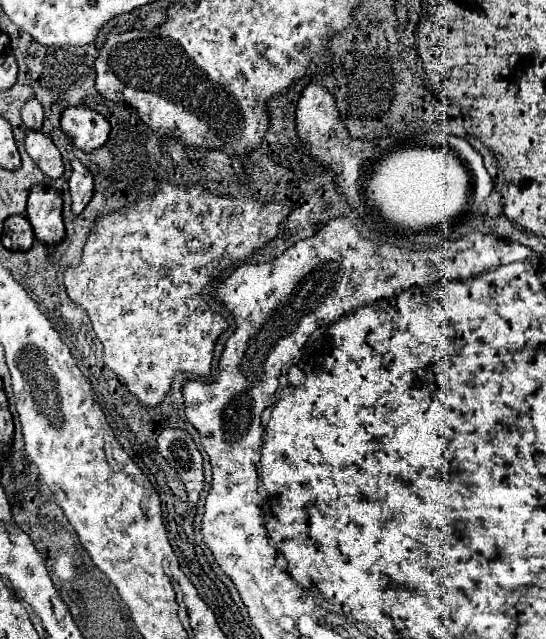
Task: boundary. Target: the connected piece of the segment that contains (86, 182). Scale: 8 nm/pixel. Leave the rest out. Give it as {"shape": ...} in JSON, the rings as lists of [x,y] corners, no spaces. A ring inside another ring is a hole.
{"shape":[[[78,160],[72,162],[72,176],[70,176],[70,194],[72,194],[72,212],[78,216],[88,202],[92,200],[92,190],[94,190],[94,180],[88,168],[80,164]]]}

